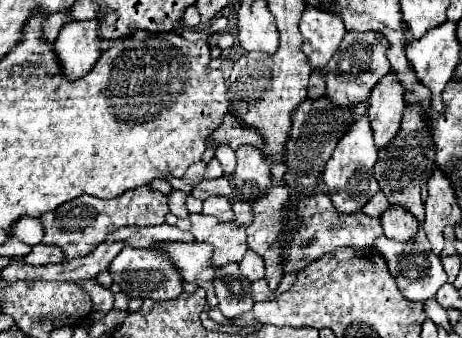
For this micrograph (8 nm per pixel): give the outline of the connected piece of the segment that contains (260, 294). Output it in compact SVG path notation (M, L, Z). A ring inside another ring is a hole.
M266 279L252 283L252 299L256 299L256 301L272 301L274 299L274 291L268 287Z

